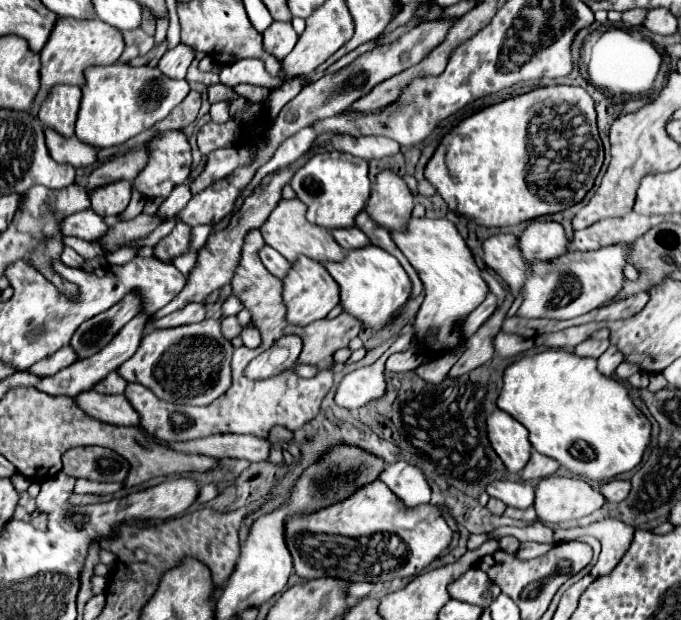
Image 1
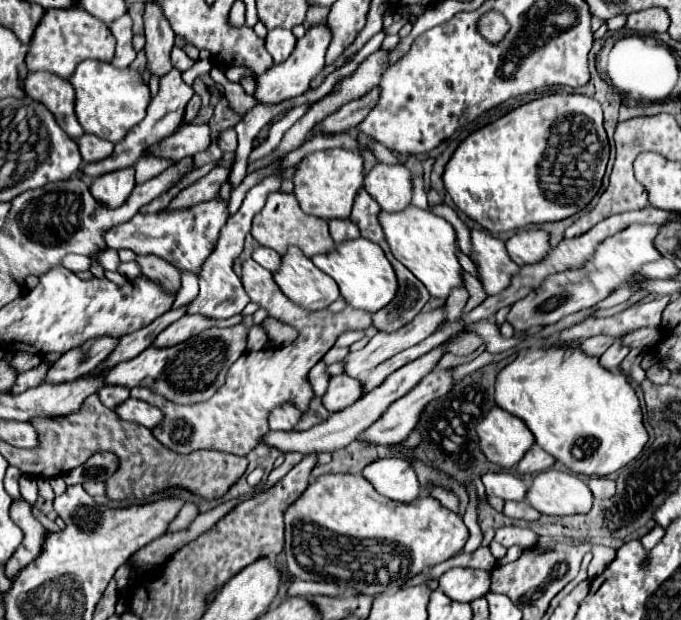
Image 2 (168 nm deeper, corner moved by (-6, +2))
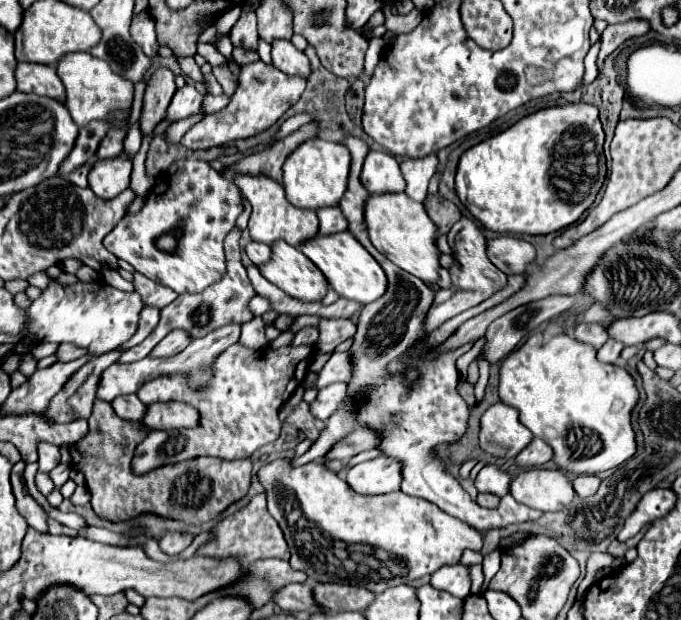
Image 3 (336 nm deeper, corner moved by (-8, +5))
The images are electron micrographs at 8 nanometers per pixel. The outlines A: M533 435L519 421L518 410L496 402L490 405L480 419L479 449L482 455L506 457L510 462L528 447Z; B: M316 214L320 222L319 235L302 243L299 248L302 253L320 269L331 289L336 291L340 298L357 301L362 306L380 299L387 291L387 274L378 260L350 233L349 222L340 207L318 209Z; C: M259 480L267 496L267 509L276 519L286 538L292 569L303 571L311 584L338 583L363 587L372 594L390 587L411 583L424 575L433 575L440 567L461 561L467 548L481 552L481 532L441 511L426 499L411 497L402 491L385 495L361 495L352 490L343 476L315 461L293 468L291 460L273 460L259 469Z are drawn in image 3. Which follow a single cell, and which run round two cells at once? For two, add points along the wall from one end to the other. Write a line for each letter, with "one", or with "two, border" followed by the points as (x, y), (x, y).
A: one
B: two, border (349, 230), (329, 235), (319, 234)
C: one

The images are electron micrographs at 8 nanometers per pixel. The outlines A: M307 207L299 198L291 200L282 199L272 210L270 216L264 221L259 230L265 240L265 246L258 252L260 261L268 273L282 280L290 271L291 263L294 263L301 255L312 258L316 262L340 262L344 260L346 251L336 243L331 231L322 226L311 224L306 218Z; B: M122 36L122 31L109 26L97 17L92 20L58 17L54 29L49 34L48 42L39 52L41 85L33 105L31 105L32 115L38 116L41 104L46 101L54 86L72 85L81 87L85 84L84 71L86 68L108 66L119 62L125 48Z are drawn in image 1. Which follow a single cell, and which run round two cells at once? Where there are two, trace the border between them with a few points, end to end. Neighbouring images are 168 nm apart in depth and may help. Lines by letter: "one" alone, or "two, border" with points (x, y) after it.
A: two, border (265, 245), (270, 245), (276, 249), (290, 263)
B: one

